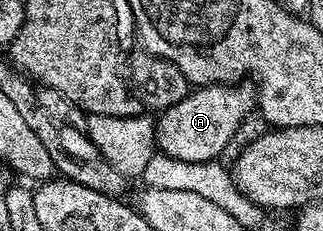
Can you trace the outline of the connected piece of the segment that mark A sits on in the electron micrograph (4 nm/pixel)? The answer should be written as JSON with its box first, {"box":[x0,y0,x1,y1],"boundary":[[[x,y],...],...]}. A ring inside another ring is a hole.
{"box":[155,83,256,163],"boundary":[[[223,83],[195,88],[184,99],[180,99],[180,103],[161,110],[155,131],[157,152],[187,163],[221,158],[221,153],[229,147],[230,140],[237,135],[242,120],[250,112],[255,112],[255,109],[256,89],[253,84]]]}

